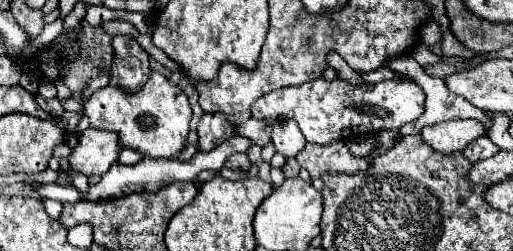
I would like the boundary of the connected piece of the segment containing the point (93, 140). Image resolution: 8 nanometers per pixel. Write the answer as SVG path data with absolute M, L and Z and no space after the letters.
M86 128L80 134L78 144L68 158L70 170L60 168L60 176L64 176L66 180L72 180L72 172L80 172L84 176L102 174L116 162L120 150L122 148L118 144L114 132Z

